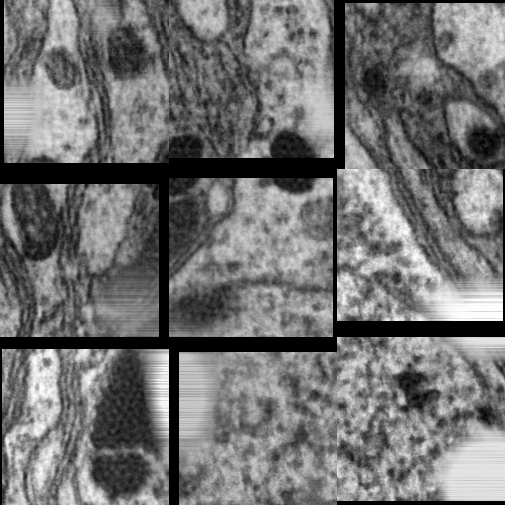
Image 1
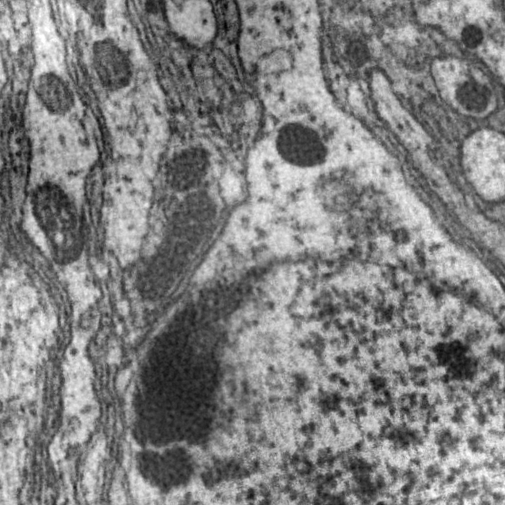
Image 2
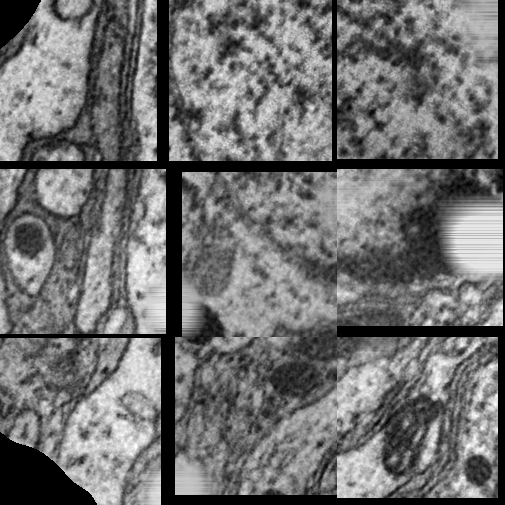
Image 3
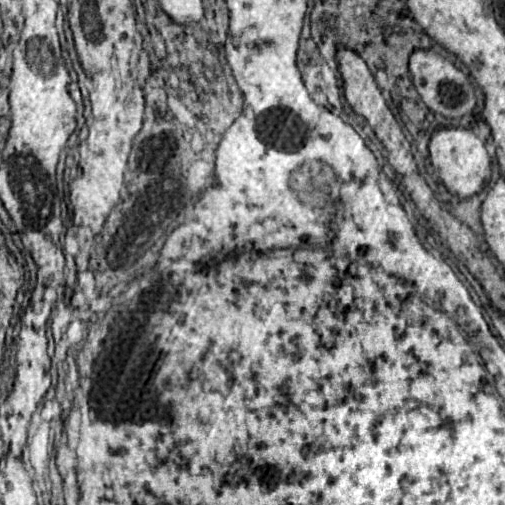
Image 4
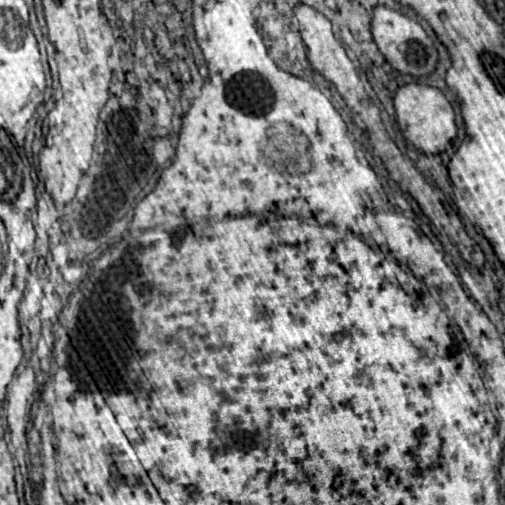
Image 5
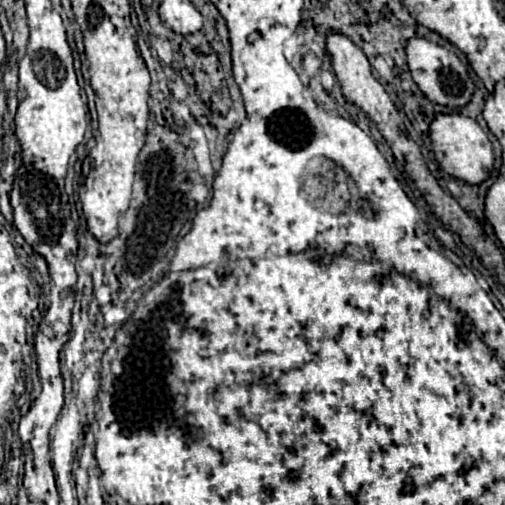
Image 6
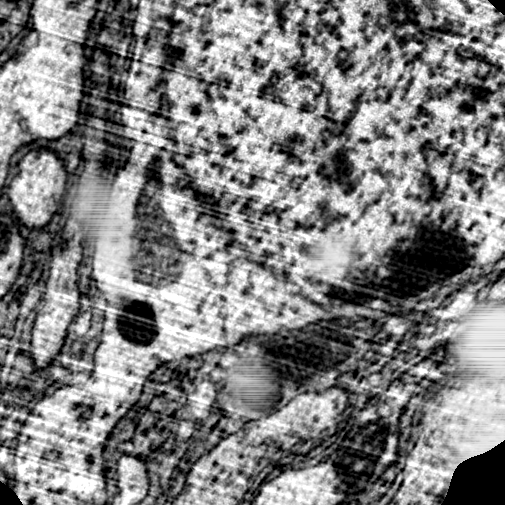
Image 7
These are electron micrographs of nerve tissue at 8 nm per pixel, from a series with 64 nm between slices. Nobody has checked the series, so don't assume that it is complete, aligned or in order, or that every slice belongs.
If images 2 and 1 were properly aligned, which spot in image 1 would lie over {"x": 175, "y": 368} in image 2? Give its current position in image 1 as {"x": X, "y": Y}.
{"x": 141, "y": 375}

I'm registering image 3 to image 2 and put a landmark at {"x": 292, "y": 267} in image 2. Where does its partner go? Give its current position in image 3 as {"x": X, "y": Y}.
{"x": 295, "y": 249}

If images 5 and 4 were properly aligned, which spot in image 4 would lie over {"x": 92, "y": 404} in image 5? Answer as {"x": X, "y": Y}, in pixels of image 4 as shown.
{"x": 116, "y": 433}

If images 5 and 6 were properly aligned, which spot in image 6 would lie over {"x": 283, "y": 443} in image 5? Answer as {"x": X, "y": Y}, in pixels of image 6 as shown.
{"x": 329, "y": 480}

